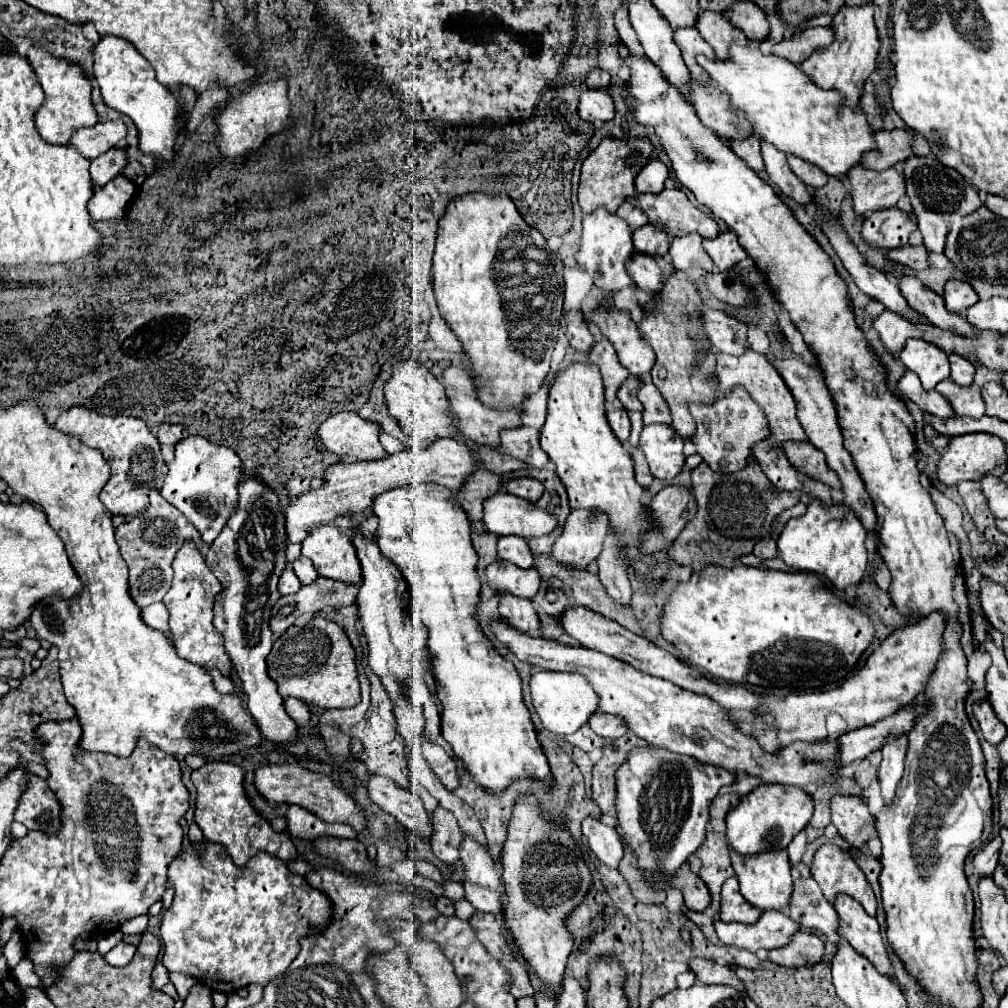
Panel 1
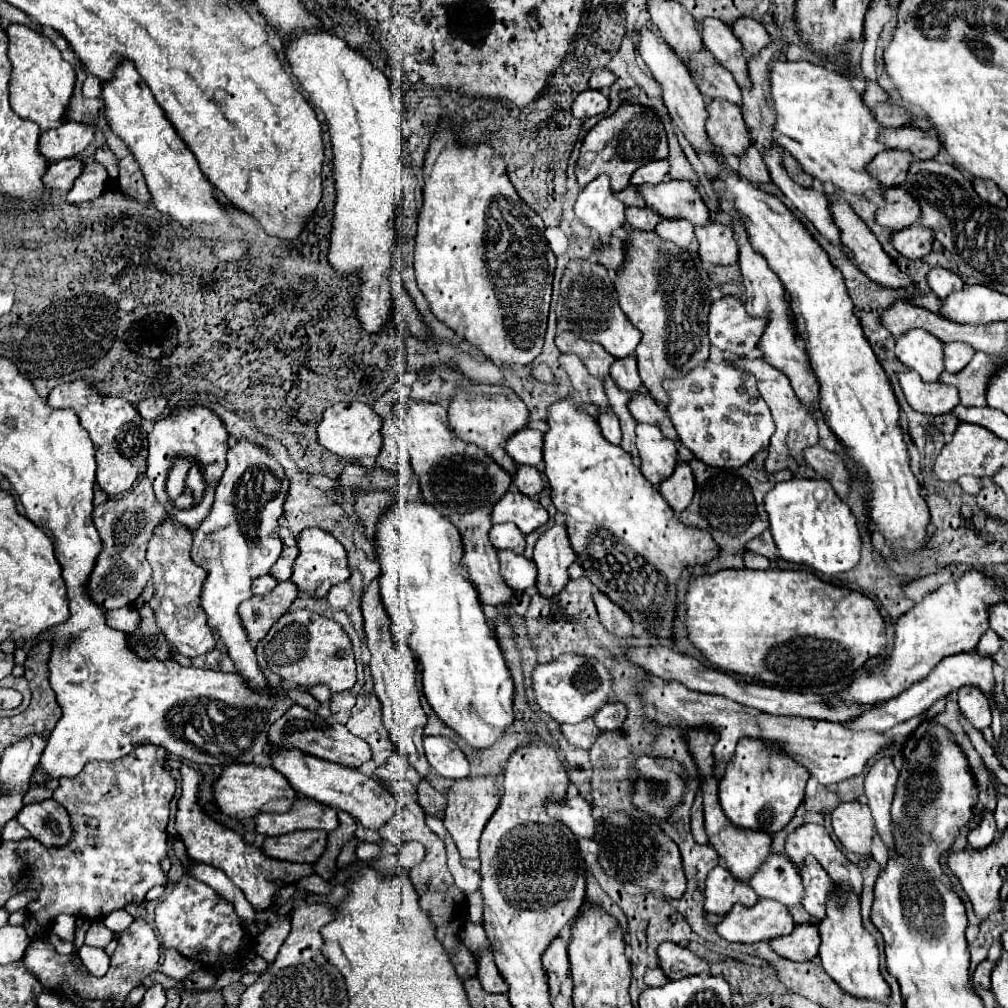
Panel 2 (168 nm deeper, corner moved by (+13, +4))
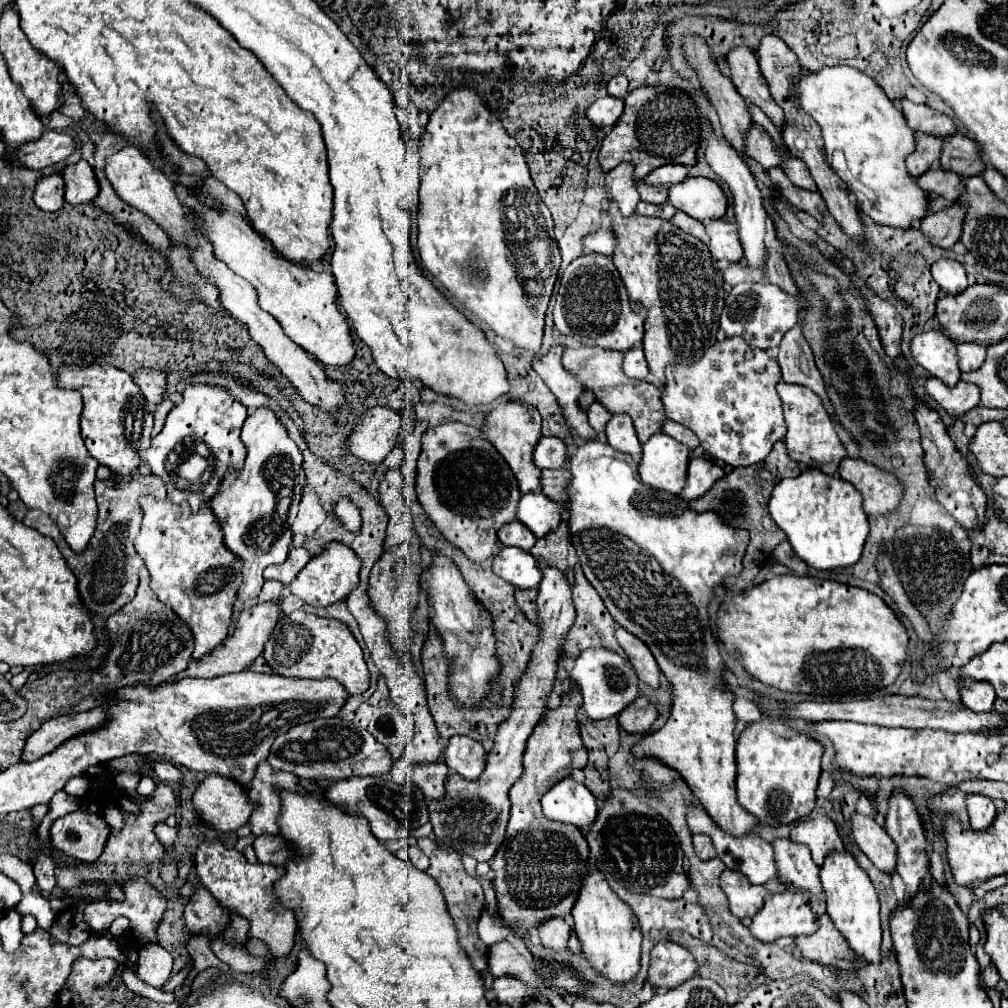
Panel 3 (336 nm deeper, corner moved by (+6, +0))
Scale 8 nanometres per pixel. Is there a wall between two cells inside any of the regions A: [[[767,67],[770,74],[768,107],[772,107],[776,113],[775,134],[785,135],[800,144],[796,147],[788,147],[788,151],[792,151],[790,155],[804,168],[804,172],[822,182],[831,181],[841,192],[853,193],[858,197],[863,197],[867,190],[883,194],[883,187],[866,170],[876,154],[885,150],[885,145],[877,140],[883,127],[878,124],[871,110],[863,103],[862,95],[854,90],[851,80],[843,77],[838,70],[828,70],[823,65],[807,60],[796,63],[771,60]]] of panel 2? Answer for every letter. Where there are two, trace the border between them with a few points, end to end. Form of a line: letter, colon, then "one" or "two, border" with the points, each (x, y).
A: one

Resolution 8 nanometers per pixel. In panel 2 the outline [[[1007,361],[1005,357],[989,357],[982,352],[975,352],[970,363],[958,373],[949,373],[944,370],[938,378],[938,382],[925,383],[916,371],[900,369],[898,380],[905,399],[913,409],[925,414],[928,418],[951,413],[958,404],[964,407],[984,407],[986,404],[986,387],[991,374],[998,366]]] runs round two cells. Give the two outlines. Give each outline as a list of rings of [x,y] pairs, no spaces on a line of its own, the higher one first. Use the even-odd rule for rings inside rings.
[[[975,352],[970,363],[958,373],[944,370],[938,382],[952,385],[958,390],[960,405],[964,407],[984,407],[986,387],[991,374],[998,366],[1007,361],[1005,357],[989,357],[982,352]]]
[[[900,369],[898,380],[908,405],[928,418],[951,413],[960,403],[956,387],[925,383],[914,370]]]

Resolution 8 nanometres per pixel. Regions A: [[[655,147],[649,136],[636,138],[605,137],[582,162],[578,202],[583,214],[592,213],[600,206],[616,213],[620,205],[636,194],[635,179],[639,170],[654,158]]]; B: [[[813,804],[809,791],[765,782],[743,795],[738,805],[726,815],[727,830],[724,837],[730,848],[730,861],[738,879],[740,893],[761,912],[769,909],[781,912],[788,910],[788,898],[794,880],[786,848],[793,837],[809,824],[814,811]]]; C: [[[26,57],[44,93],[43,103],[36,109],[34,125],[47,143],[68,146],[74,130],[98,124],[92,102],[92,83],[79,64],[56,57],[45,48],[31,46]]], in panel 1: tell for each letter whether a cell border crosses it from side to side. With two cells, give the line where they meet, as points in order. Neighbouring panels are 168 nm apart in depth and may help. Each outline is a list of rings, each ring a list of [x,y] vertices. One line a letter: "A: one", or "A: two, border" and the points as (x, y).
A: one
B: two, border (785, 849), (769, 849), (752, 854), (743, 854), (734, 849), (730, 850)
C: one

